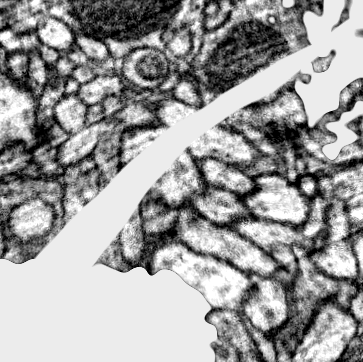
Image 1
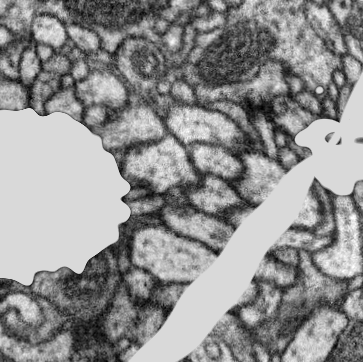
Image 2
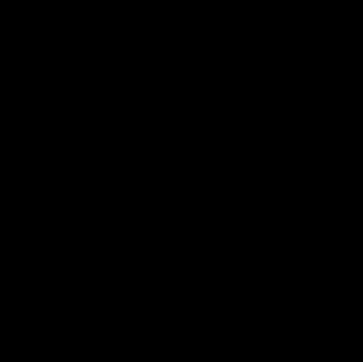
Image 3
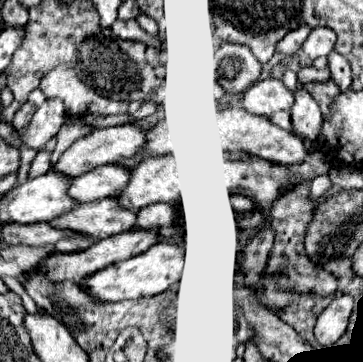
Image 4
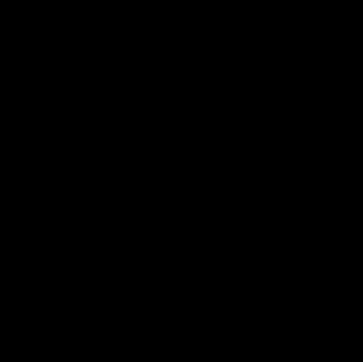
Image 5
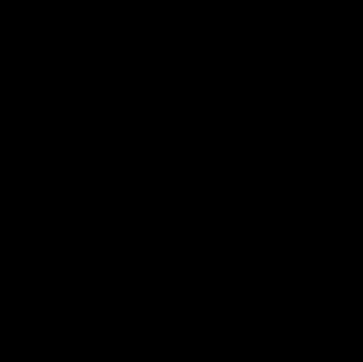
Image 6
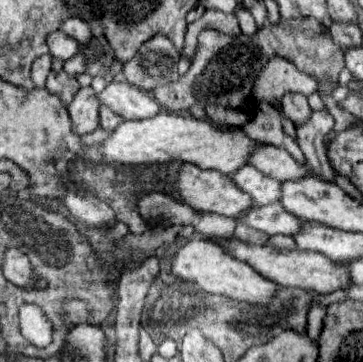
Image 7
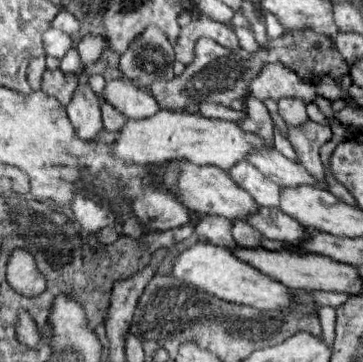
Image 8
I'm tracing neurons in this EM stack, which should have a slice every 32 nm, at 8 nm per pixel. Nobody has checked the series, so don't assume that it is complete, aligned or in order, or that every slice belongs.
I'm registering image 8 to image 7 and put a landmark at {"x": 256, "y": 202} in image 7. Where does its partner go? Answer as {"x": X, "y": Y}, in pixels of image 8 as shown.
{"x": 252, "y": 201}

